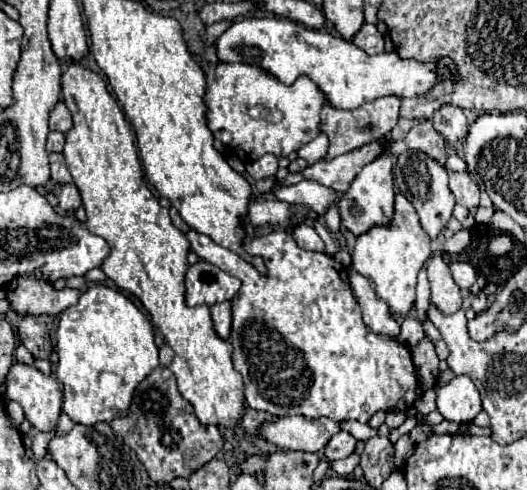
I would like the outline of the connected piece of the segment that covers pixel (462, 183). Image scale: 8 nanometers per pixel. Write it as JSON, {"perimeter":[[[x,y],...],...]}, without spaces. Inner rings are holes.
{"perimeter":[[[449,172],[449,188],[457,198],[457,204],[465,208],[477,208],[479,206],[479,186],[467,172]]]}

